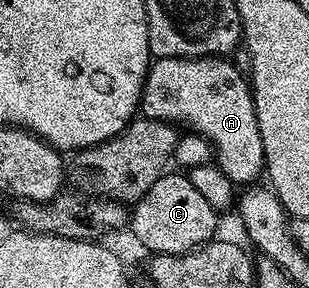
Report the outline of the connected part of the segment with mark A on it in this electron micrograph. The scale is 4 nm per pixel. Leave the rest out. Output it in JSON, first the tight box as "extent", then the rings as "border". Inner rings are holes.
{"extent":[140,56,266,186],"border":[[[216,56],[155,59],[142,87],[140,112],[147,120],[166,120],[175,126],[191,124],[197,135],[210,141],[213,159],[230,181],[236,186],[246,186],[263,175],[266,155],[251,85],[232,61]]]}

